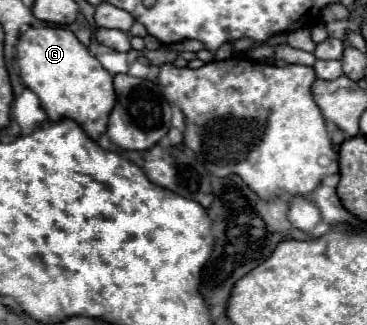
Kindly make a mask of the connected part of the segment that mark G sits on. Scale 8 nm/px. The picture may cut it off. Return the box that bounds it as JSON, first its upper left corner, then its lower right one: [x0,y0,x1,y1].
[16,27,116,141]

